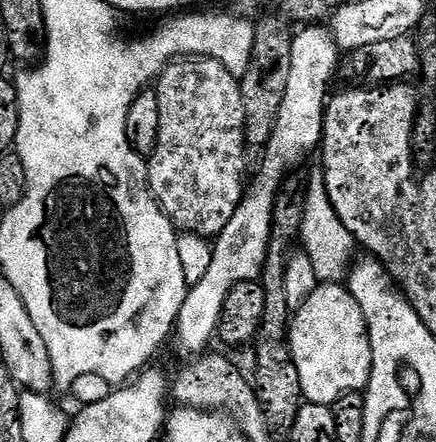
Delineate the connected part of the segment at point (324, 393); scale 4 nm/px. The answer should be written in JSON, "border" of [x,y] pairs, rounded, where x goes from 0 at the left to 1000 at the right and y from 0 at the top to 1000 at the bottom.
{"border":[[[729,643],[722,661],[709,672],[718,679],[718,729],[663,731],[663,792],[674,801],[700,783],[709,792],[709,837],[700,837],[700,810],[690,819],[672,819],[686,842],[690,862],[690,889],[702,912],[720,910],[734,919],[755,919],[771,912],[775,900],[789,900],[812,889],[810,880],[835,885],[846,869],[846,855],[856,846],[856,805],[842,796],[839,783],[846,769],[846,744],[837,731],[837,717],[828,692],[814,679],[814,670],[782,643]]]}

